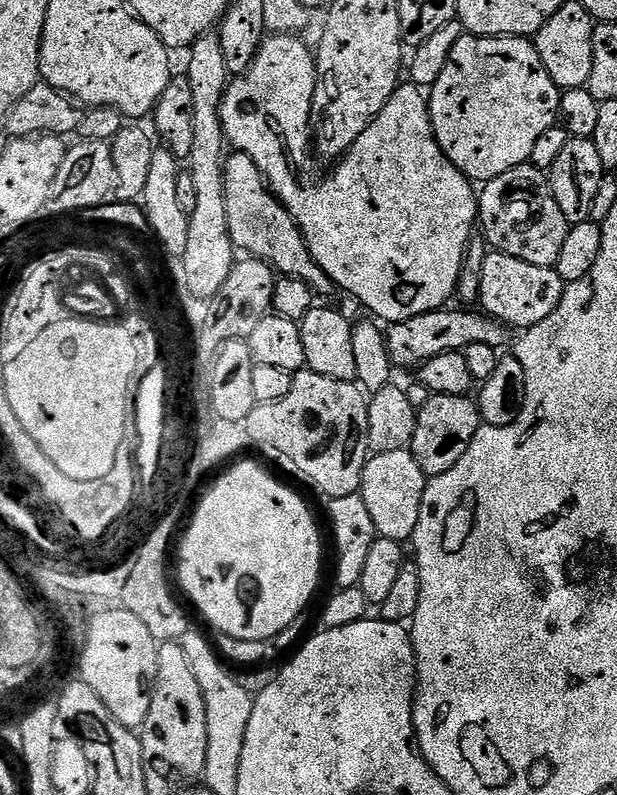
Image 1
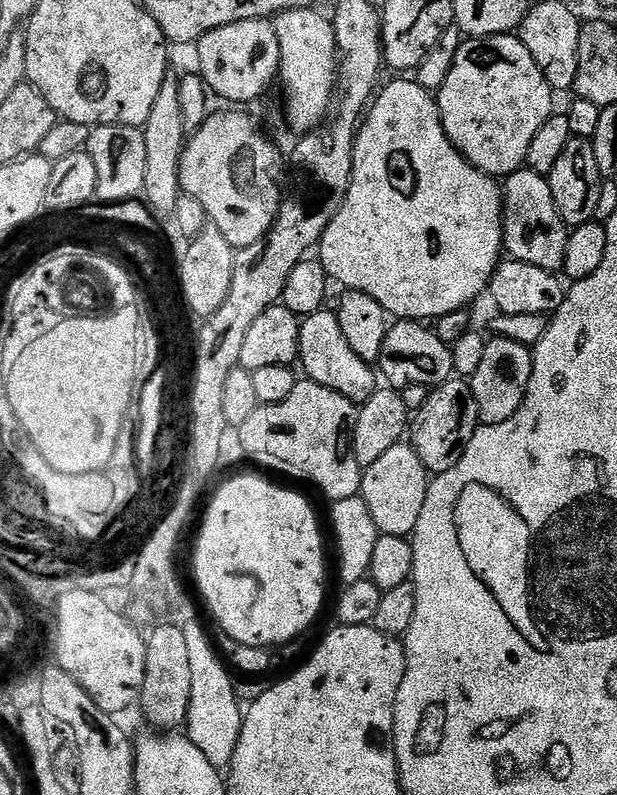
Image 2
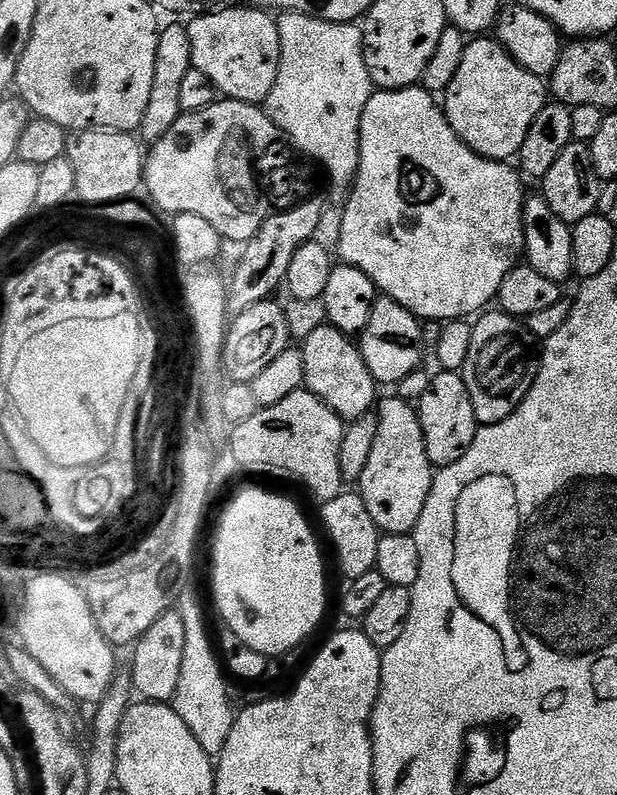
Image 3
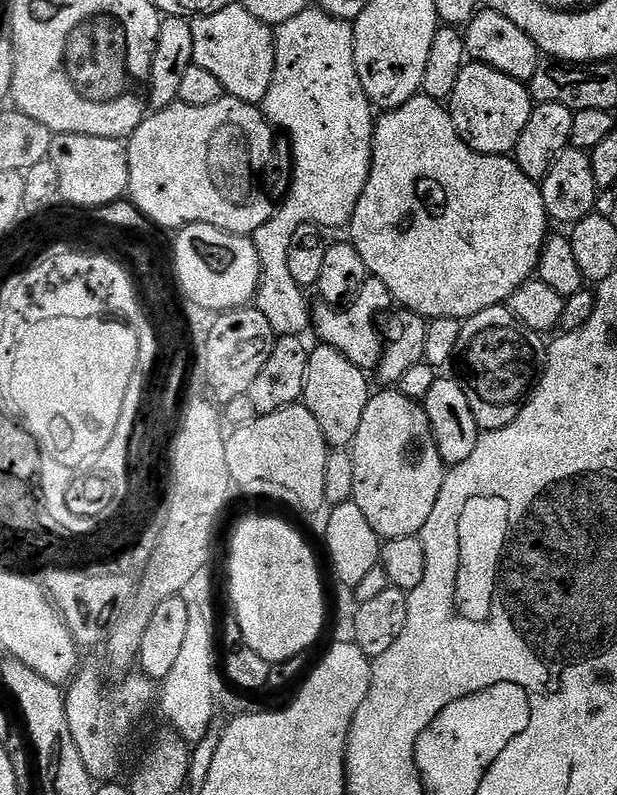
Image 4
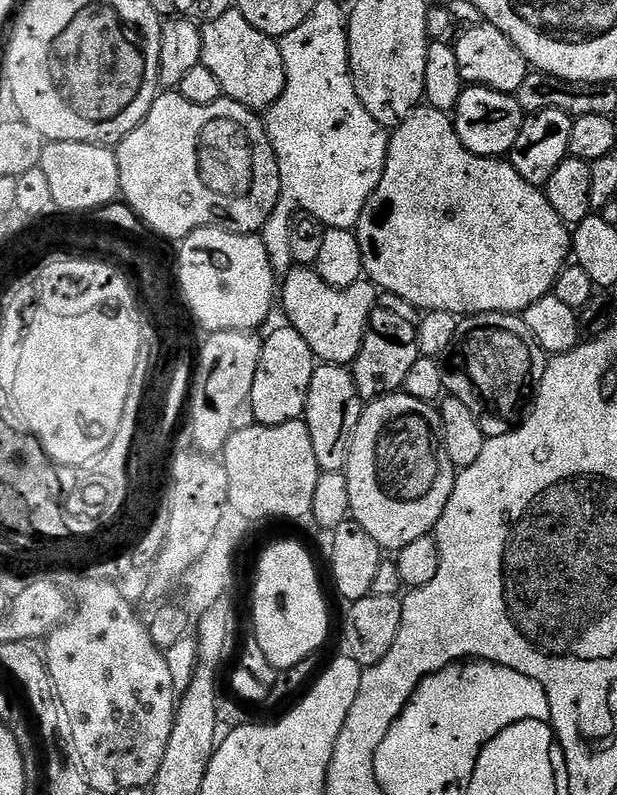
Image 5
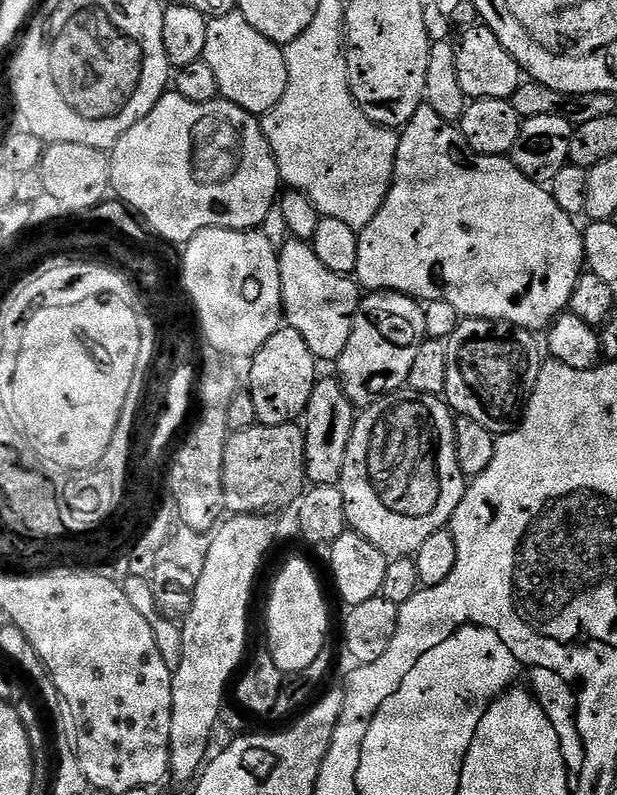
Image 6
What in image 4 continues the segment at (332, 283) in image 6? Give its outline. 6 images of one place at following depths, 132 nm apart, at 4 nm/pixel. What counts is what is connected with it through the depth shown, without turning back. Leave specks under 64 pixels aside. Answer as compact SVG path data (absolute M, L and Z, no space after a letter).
M369 278L351 304L334 308L330 304L317 303L312 309L312 328L320 335L320 344L328 344L334 350L346 354L354 366L365 370L376 370L384 353L384 341L378 331L378 321L393 307L390 290L380 280Z

